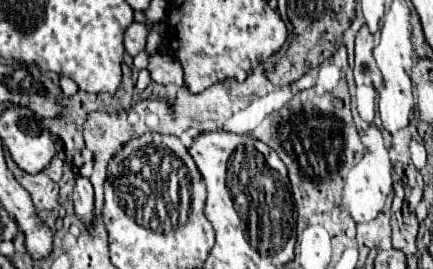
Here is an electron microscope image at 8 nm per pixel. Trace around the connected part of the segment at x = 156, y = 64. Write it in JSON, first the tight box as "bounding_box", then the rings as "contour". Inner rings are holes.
{"bounding_box":[147,51,183,97],"contour":[[[153,51],[151,55],[149,55],[149,65],[147,65],[147,69],[149,69],[149,73],[151,73],[151,81],[162,85],[169,85],[169,90],[172,90],[174,94],[170,96],[173,97],[176,95],[177,89],[183,85],[183,71],[181,71],[181,65],[179,65],[179,61],[175,61],[171,55],[161,55],[161,53],[157,53],[157,51]]]}

